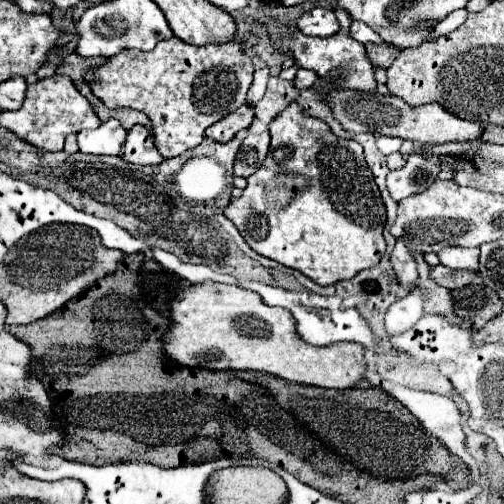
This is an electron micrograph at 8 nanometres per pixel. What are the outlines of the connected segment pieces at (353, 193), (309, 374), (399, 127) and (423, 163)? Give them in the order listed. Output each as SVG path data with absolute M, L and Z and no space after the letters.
M291 103L287 105L271 123L269 123L269 133L271 133L271 147L269 147L269 155L267 159L263 161L261 169L257 173L253 173L247 181L247 187L243 191L243 195L239 199L233 199L227 207L225 207L225 217L231 219L235 223L235 227L239 229L239 233L243 235L243 239L247 241L247 245L257 251L259 255L263 257L269 257L285 267L291 267L291 269L297 269L301 271L303 275L307 275L309 279L313 279L315 283L319 285L333 285L337 281L345 281L345 279L351 279L355 277L359 271L363 269L371 269L375 267L379 261L381 261L381 255L385 251L385 239L383 239L383 227L385 227L385 221L387 221L387 215L385 215L385 205L383 205L383 199L381 199L381 193L373 181L373 173L371 169L367 167L365 163L365 157L363 157L363 147L353 141L353 139L341 139L337 135L331 133L329 125L319 119L319 117L311 117L303 111L303 107L299 103Z
M213 281L195 283L175 295L169 305L171 325L163 337L163 359L173 361L183 367L199 367L199 369L233 369L233 371L263 371L285 381L295 381L303 385L315 385L325 389L351 389L355 383L363 379L365 359L363 347L357 343L335 343L331 347L311 347L303 343L295 335L295 319L291 313L281 307L265 305L257 293L237 287L237 285L221 285Z
M333 89L325 95L325 103L331 107L335 119L351 133L379 133L387 137L401 137L419 143L451 143L451 141L473 141L479 139L485 131L481 123L465 121L437 103L427 103L419 107L407 105L401 97L379 95L379 93L363 93L353 89Z
M417 153L409 155L407 163L401 169L389 171L387 189L395 201L401 201L429 189L431 183L435 183L435 179L439 177L439 171L439 163L431 157L423 157Z

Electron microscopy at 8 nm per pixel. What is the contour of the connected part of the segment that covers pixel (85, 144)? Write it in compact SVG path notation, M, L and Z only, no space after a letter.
M117 119L101 123L97 129L79 131L79 149L89 155L121 155L127 131Z

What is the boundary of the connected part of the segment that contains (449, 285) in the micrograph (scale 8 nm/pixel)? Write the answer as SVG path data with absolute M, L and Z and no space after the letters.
M437 265L437 267L433 267L433 269L429 271L429 277L431 277L437 285L441 285L441 287L445 287L445 289L451 289L451 291L469 285L469 283L475 279L475 275L477 275L477 273L469 273L469 271L451 271L449 267L443 267L443 265Z

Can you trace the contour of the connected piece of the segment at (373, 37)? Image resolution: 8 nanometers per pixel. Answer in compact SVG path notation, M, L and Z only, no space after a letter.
M361 21L352 23L350 27L350 36L364 45L370 42L385 47L394 48L392 44L383 41L381 37L377 35L377 33L375 33L369 26L365 25Z

